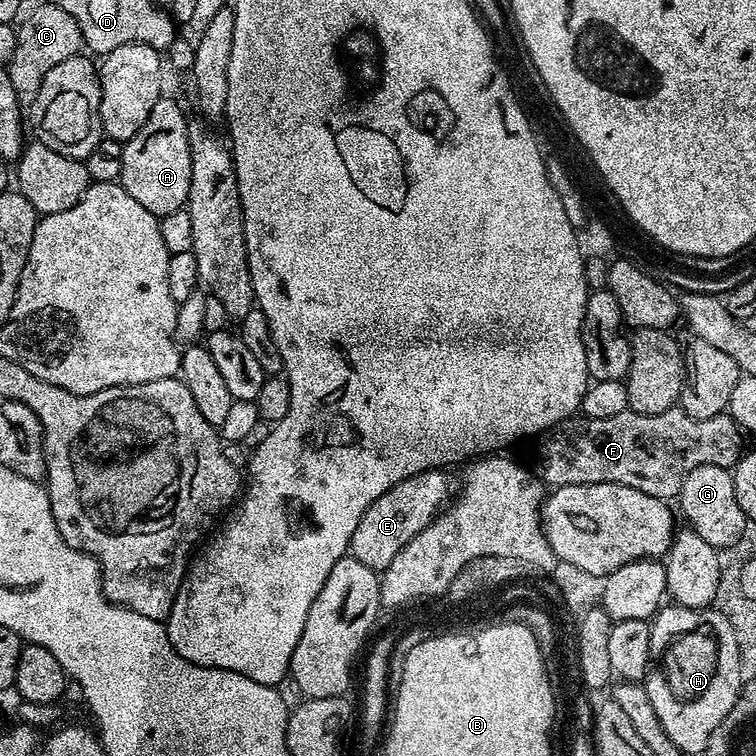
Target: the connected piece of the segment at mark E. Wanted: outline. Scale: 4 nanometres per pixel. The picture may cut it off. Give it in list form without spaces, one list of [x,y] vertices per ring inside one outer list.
[[[444,470],[419,472],[416,476],[398,482],[398,486],[386,490],[386,494],[375,500],[366,514],[362,514],[362,519],[350,538],[350,555],[362,562],[362,566],[370,566],[370,570],[383,573],[390,566],[394,554],[398,554],[402,546],[406,546],[406,542],[410,542],[410,538],[422,531],[449,503],[454,484],[452,488],[452,480],[448,475]]]

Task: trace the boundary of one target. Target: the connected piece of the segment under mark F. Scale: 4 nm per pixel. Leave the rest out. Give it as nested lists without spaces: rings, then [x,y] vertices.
[[[679,407],[649,416],[631,410],[614,418],[590,418],[577,414],[557,424],[539,441],[541,444],[536,452],[534,471],[548,486],[561,488],[575,484],[617,484],[642,490],[642,494],[668,502],[671,496],[672,499],[679,497],[682,482],[690,470],[698,470],[698,466],[735,468],[746,451],[744,439],[745,433],[727,414],[714,418],[690,418],[690,414],[681,412]]]

